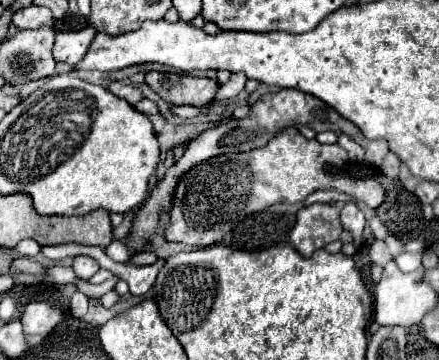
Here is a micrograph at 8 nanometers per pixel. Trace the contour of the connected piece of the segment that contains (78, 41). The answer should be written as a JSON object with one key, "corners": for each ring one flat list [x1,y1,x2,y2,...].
{"corners":[[93,26,75,30,75,32,57,32,55,48,53,48,55,60,67,62,67,64,81,62,81,58,85,56,85,50,89,50,89,42,93,42,93,34,95,34]]}

